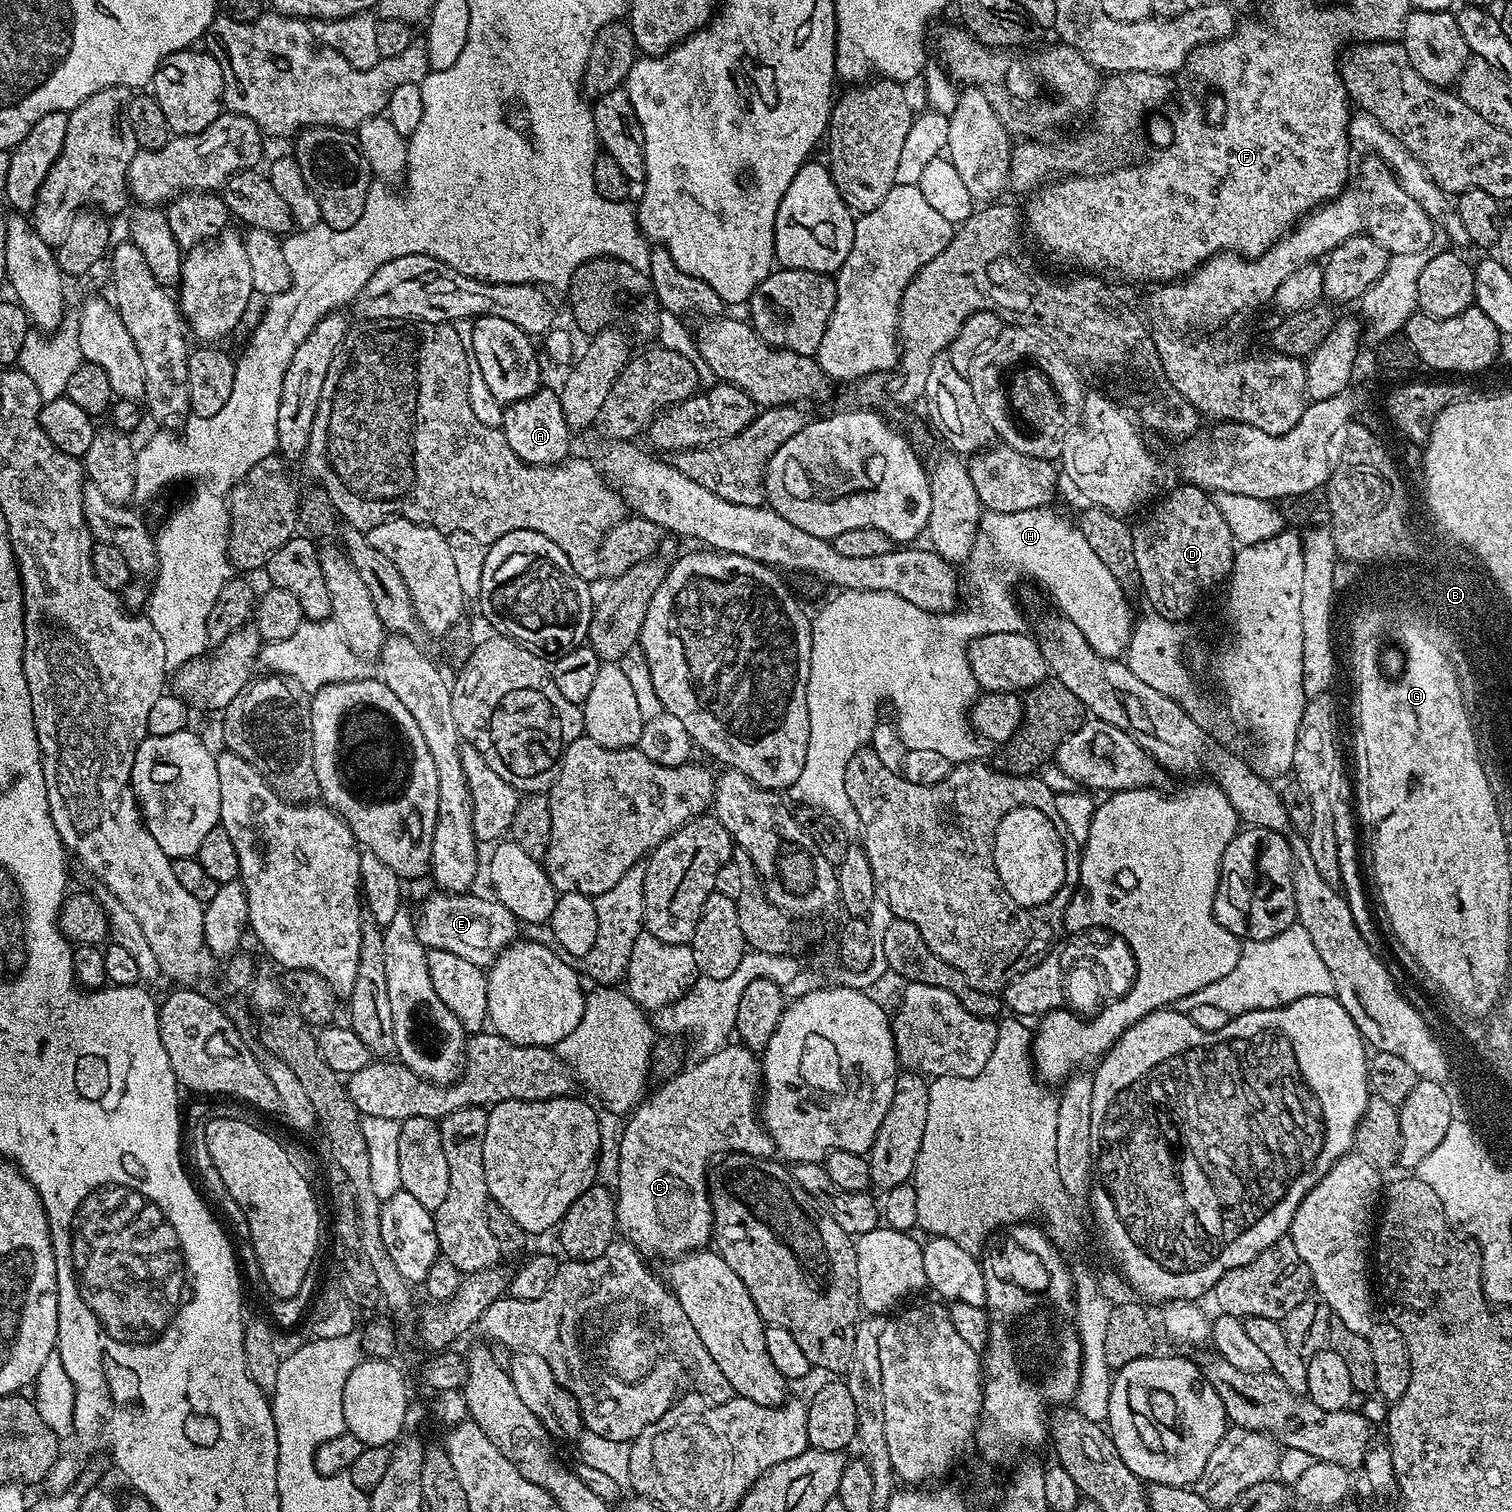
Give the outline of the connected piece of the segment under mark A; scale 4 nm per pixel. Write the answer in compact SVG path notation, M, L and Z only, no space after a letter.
M548 386L541 387L540 391L507 405L503 409L502 431L506 442L510 442L510 450L514 450L514 454L518 454L518 458L524 464L551 466L563 464L569 459L570 433L566 426L566 418L562 414L560 397L553 389L551 392Z

